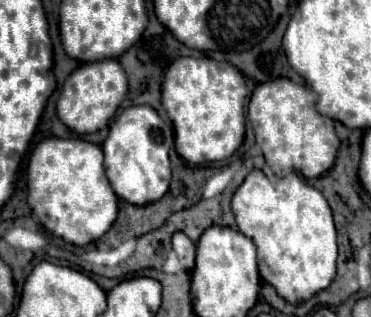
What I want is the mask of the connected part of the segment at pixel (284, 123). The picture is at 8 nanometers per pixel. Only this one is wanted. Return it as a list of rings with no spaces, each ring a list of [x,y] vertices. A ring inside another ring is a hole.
[[[276,78],[254,88],[248,116],[254,126],[256,146],[276,174],[284,168],[294,168],[296,172],[302,172],[304,178],[318,178],[332,168],[340,140],[336,142],[332,118],[318,114],[314,104],[316,94],[308,86],[294,84],[288,78]]]

